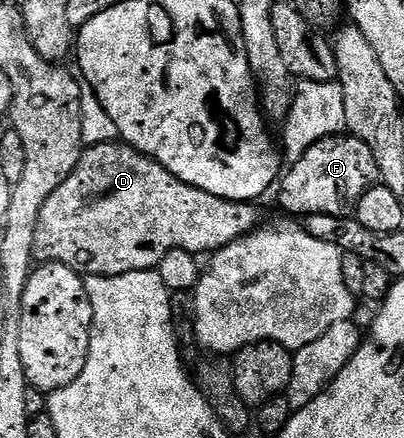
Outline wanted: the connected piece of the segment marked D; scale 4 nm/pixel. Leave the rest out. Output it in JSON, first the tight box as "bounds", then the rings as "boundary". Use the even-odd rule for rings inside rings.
{"bounds":[34,140,261,276],"boundary":[[[120,140],[107,142],[106,144],[87,147],[83,156],[78,160],[78,168],[74,168],[74,172],[70,172],[70,176],[66,176],[66,180],[62,180],[62,184],[58,188],[54,188],[54,192],[50,192],[46,204],[42,204],[42,212],[36,225],[34,254],[41,263],[57,262],[58,264],[66,264],[81,276],[90,274],[94,276],[122,276],[126,272],[156,270],[162,256],[166,256],[166,252],[171,250],[185,250],[194,255],[212,254],[222,247],[230,245],[231,242],[245,238],[247,234],[253,234],[261,225],[258,207],[259,205],[250,202],[235,202],[234,200],[226,200],[222,196],[210,196],[210,192],[202,192],[198,188],[178,180],[178,176],[174,176],[166,168],[162,168],[162,164],[158,164],[153,158],[147,158],[145,154],[138,152],[133,146]]]}

